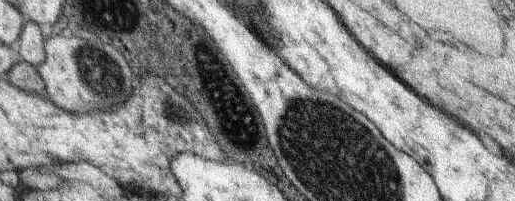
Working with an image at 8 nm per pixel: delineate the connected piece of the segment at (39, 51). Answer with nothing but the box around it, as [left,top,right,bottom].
[17,21,49,67]

